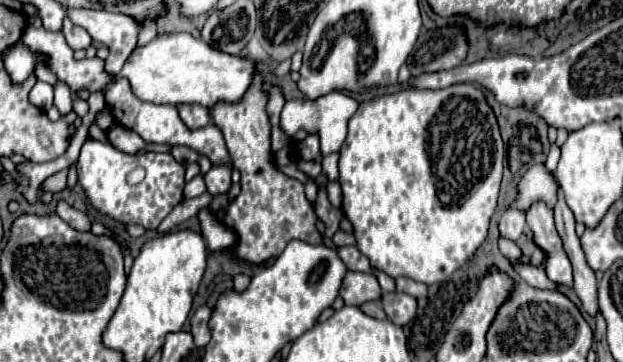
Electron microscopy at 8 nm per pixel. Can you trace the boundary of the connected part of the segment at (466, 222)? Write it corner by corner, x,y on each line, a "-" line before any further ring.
454,84
442,90
402,90
396,94
386,94
380,98
374,98
370,102
362,102
358,106
358,112
348,122
348,136
340,150
340,186
342,186
342,210
352,222
356,246
362,254
370,258
370,264
392,276
392,278
412,278
422,284
434,284
444,282
448,276
452,276
486,240
490,218
496,210
500,180
502,180
502,160
504,160
504,144
498,132
498,122
492,112
492,108
486,104
482,90
474,84

